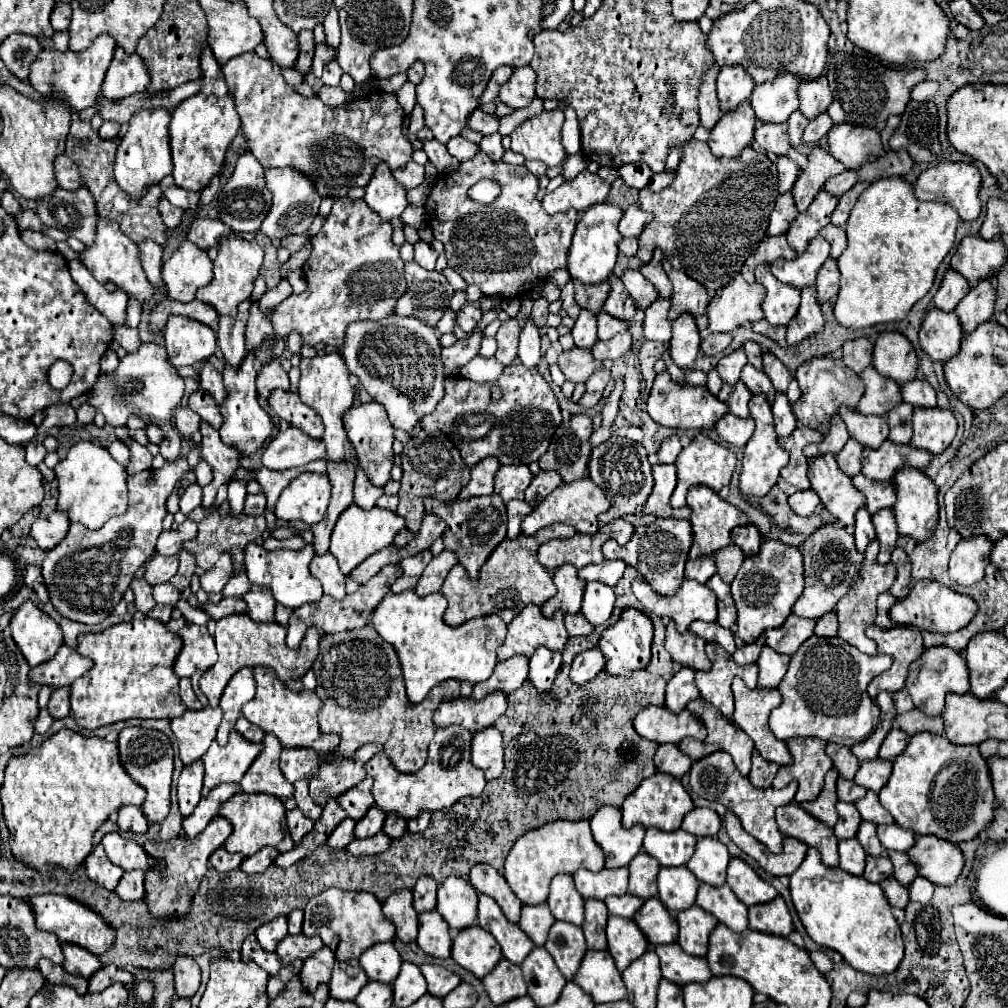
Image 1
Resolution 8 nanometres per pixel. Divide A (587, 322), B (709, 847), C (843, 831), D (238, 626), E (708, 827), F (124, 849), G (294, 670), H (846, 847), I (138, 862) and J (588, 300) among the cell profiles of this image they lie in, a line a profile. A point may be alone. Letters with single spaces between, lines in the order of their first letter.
A
B
C
D G
E
F I
H
J

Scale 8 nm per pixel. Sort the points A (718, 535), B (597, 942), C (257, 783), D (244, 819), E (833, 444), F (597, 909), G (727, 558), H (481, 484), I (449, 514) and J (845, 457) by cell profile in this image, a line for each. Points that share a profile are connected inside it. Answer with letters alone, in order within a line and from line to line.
A
B F
C
D
E
G
H
I
J

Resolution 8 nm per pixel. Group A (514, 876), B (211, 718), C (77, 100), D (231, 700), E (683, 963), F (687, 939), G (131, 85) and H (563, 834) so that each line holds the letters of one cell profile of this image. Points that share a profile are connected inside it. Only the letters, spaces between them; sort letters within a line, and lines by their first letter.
A H
B
C
D
E
F
G

